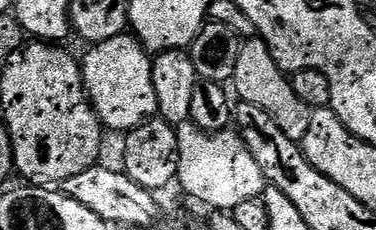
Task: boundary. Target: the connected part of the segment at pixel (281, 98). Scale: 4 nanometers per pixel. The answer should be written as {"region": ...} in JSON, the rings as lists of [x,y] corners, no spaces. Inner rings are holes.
{"region":[[[250,38],[241,45],[236,70],[232,79],[232,87],[238,91],[238,100],[243,104],[260,106],[280,126],[288,138],[301,142],[308,131],[308,122],[312,109],[300,98],[296,98],[296,90],[292,90],[290,76],[282,71],[281,66],[272,58],[272,50],[260,38]]]}

